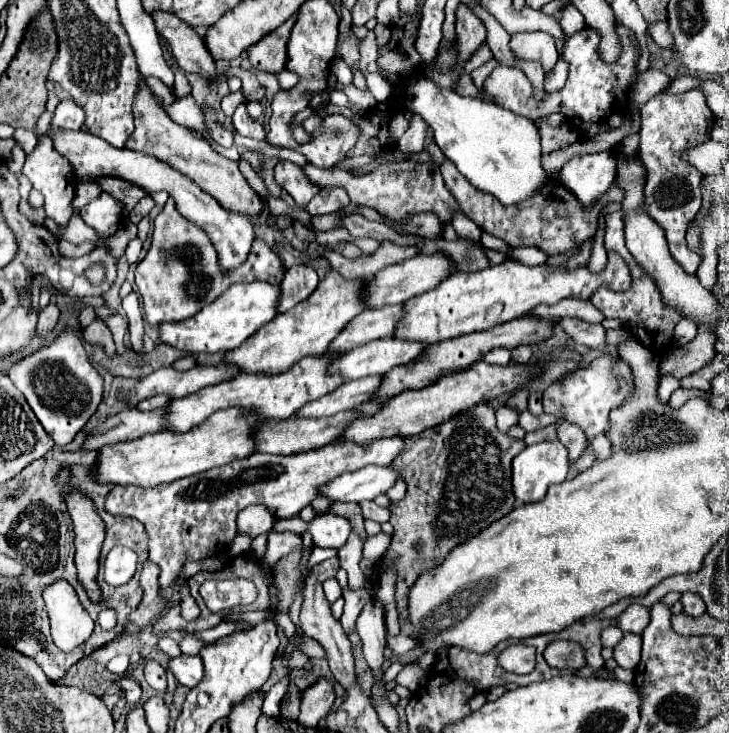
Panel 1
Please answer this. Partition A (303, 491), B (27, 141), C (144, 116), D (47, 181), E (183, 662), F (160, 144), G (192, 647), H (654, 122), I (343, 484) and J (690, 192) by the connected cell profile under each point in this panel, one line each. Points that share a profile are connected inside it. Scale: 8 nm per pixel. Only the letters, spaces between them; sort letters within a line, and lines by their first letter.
A
B
C F
D
E
G
H J
I

